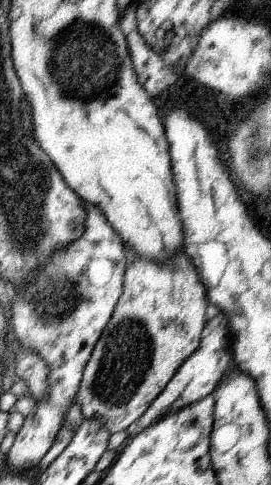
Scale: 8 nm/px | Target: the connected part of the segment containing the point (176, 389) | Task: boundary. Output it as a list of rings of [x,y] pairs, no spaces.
[[[211,326],[207,330],[207,338],[201,340],[201,350],[193,353],[183,365],[180,366],[176,376],[168,382],[164,392],[152,402],[151,408],[147,410],[143,417],[137,421],[137,426],[131,426],[131,434],[129,434],[125,443],[134,439],[140,431],[150,427],[158,419],[169,416],[183,407],[189,407],[193,403],[202,401],[211,395],[220,384],[223,378],[223,372],[227,370],[227,366],[231,364],[231,354],[227,350],[227,338],[223,338],[225,330],[223,326]]]

